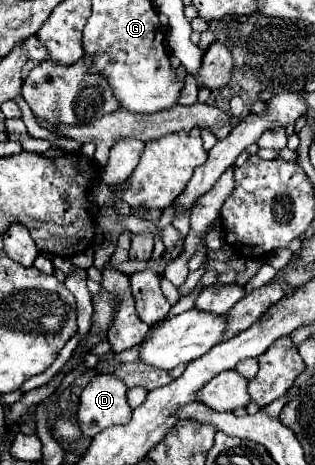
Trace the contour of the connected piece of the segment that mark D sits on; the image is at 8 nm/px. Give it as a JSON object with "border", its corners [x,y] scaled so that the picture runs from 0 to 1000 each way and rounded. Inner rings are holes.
{"border":[[[308,804],[257,843],[244,899],[263,920],[263,938],[302,942],[346,916],[403,912],[416,903],[416,886],[397,822],[365,804]]]}

